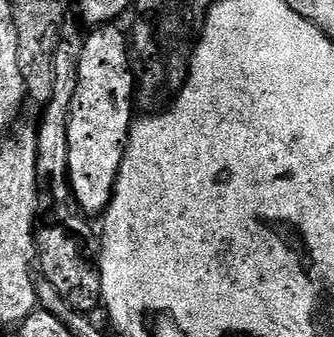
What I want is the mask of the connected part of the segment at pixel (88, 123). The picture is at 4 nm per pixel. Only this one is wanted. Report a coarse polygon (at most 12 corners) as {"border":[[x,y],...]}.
{"border":[[119,26],[86,37],[69,179],[106,213],[131,134],[137,76]]}

